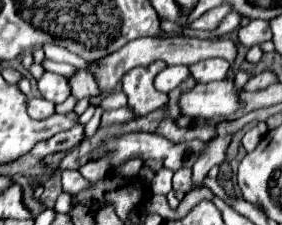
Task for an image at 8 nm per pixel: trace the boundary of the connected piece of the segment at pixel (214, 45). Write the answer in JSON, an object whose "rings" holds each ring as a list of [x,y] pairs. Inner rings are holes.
{"rings":[[[177,36],[177,38],[167,38],[167,40],[159,40],[159,38],[137,38],[135,42],[129,42],[127,46],[123,46],[121,50],[117,50],[115,54],[109,54],[107,58],[97,62],[97,68],[93,70],[99,86],[105,92],[111,92],[117,82],[131,70],[137,66],[147,66],[155,60],[165,60],[167,64],[183,64],[183,66],[191,66],[195,62],[207,60],[207,58],[227,58],[230,63],[230,69],[227,73],[226,79],[235,76],[233,65],[237,56],[237,48],[235,42],[229,38],[213,38],[213,40],[201,40],[201,38],[187,38],[187,36]]]}

